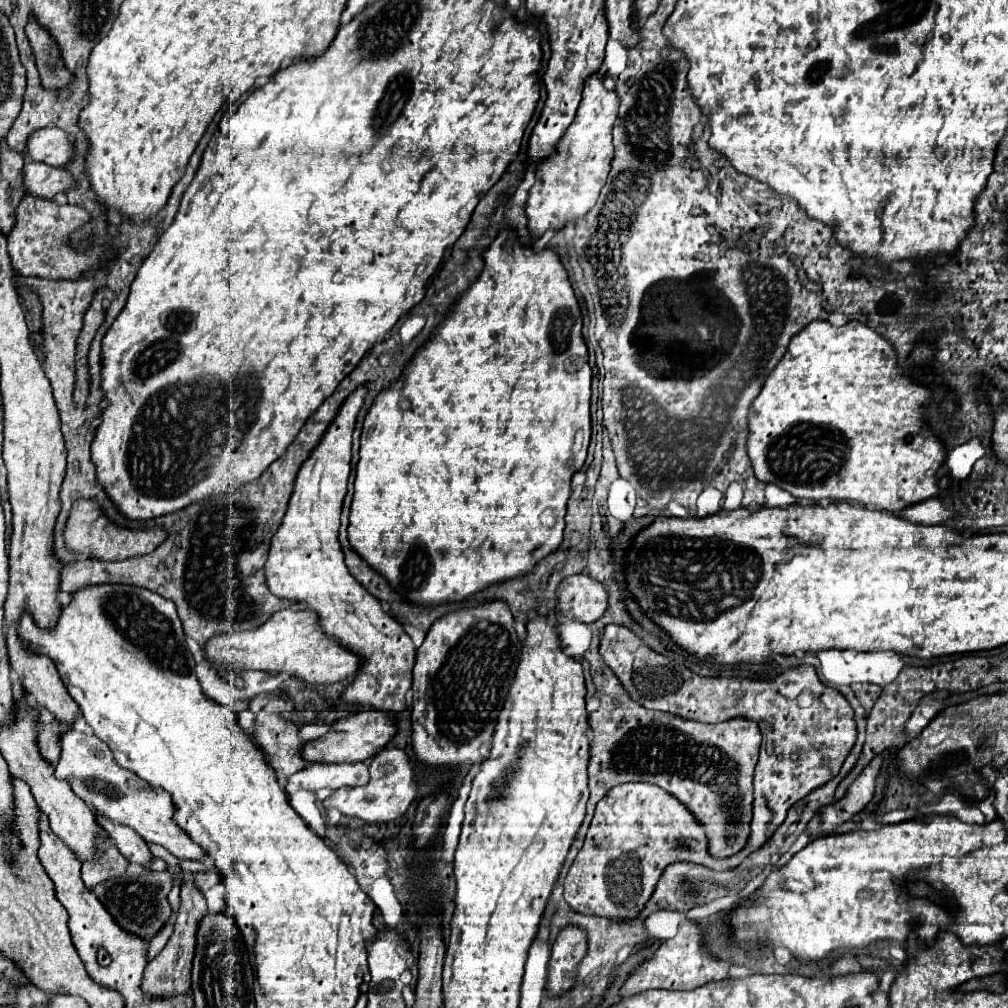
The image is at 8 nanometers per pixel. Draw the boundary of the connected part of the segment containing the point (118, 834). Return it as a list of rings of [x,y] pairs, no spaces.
[[[96,814],[96,816],[98,816],[100,826],[106,830],[106,834],[114,840],[114,844],[120,848],[120,852],[122,852],[130,862],[140,864],[140,866],[146,868],[146,866],[154,860],[154,856],[150,854],[146,842],[144,842],[134,830],[128,830],[126,826],[116,826],[116,824],[108,822],[108,818],[104,818],[104,816],[100,816],[100,814]]]

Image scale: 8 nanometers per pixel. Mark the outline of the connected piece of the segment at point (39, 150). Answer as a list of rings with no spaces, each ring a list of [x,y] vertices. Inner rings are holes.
[[[54,126],[40,128],[28,136],[26,160],[46,162],[50,166],[64,166],[72,156],[72,142]]]

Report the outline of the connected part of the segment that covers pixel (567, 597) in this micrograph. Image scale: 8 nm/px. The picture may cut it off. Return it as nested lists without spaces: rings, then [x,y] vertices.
[[[588,574],[566,576],[558,584],[558,590],[558,610],[568,620],[592,624],[608,606],[608,594],[604,586]]]

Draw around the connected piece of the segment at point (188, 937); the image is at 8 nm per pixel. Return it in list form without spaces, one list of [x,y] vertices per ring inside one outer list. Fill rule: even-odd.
[[[192,882],[182,884],[180,898],[182,898],[182,906],[176,916],[174,934],[170,936],[164,950],[154,960],[150,960],[144,972],[144,992],[158,998],[168,996],[168,994],[186,994],[190,990],[190,970],[192,970],[192,958],[194,958],[194,948],[196,948],[196,932],[198,932],[200,920],[208,914],[206,898],[200,894],[200,890]]]

